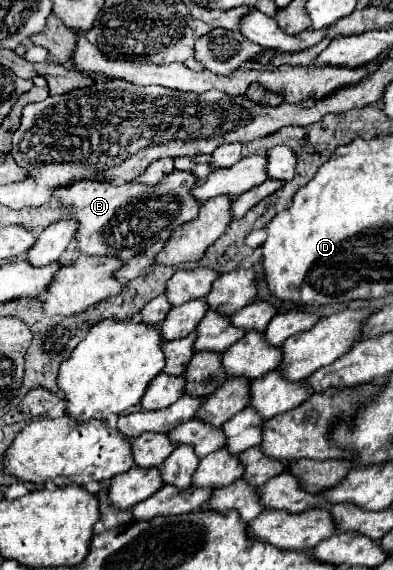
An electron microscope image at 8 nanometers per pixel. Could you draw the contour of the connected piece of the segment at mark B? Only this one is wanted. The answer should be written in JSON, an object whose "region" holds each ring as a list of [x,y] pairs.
{"region":[[[172,171],[156,185],[124,183],[112,187],[106,181],[78,181],[56,189],[54,201],[66,211],[66,217],[78,221],[74,243],[82,255],[114,255],[128,261],[142,253],[142,243],[150,247],[158,239],[166,241],[176,227],[196,217],[200,203],[190,195],[194,183],[196,177],[188,171]]]}

